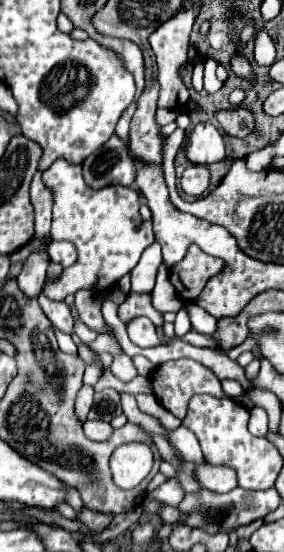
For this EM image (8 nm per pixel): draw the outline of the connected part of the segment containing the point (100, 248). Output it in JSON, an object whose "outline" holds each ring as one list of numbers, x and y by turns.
{"outline":[[58,158,44,174,42,174,44,186,50,188,54,208,52,208,52,240,68,240,74,242,78,248,78,262,72,268,62,270,62,274,56,280,48,280,44,284,44,294,50,300,64,300,68,294,74,294,78,288,94,288,96,292,110,290,124,274,128,274,140,260,144,248,148,248,154,242,152,224,140,220,140,196,134,188,128,186,106,186,100,190,92,190,82,176,82,164,70,164,64,158]]}

